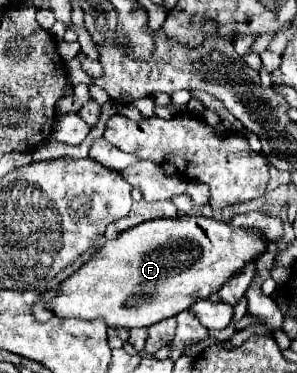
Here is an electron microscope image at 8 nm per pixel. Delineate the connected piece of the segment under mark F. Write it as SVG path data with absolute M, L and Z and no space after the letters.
M182 216L174 220L150 220L122 232L116 240L108 240L74 276L62 282L58 296L48 304L48 308L62 318L102 318L110 328L136 328L152 326L164 318L176 316L178 312L190 308L194 302L208 298L218 292L246 262L256 262L268 248L268 238L252 228L232 228L226 222L202 218L202 216Z

